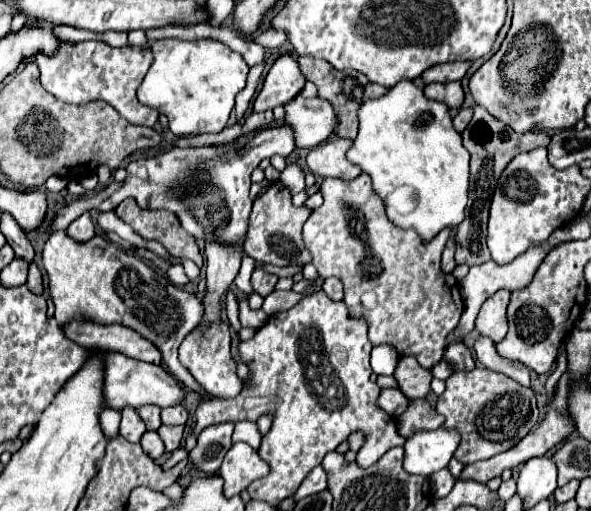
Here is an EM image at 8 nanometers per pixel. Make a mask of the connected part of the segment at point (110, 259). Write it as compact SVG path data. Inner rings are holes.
M65 231L51 233L43 249L43 265L49 277L49 293L55 303L55 321L61 327L73 319L87 319L99 325L121 323L159 347L167 371L179 383L205 395L177 359L181 341L197 327L203 315L203 305L196 294L187 293L171 283L159 283L157 273L149 265L117 249L99 235L87 243L77 243L69 239Z

